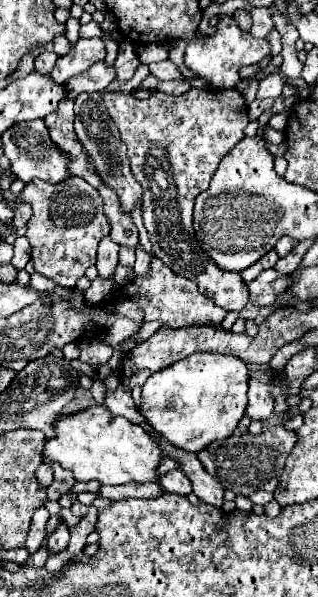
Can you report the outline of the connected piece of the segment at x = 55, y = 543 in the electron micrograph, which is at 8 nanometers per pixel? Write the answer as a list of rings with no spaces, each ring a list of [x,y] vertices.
[[[61,523],[57,527],[57,531],[49,537],[47,551],[49,551],[49,555],[55,555],[55,553],[61,553],[67,545],[69,545],[69,529],[67,529],[67,525]]]

